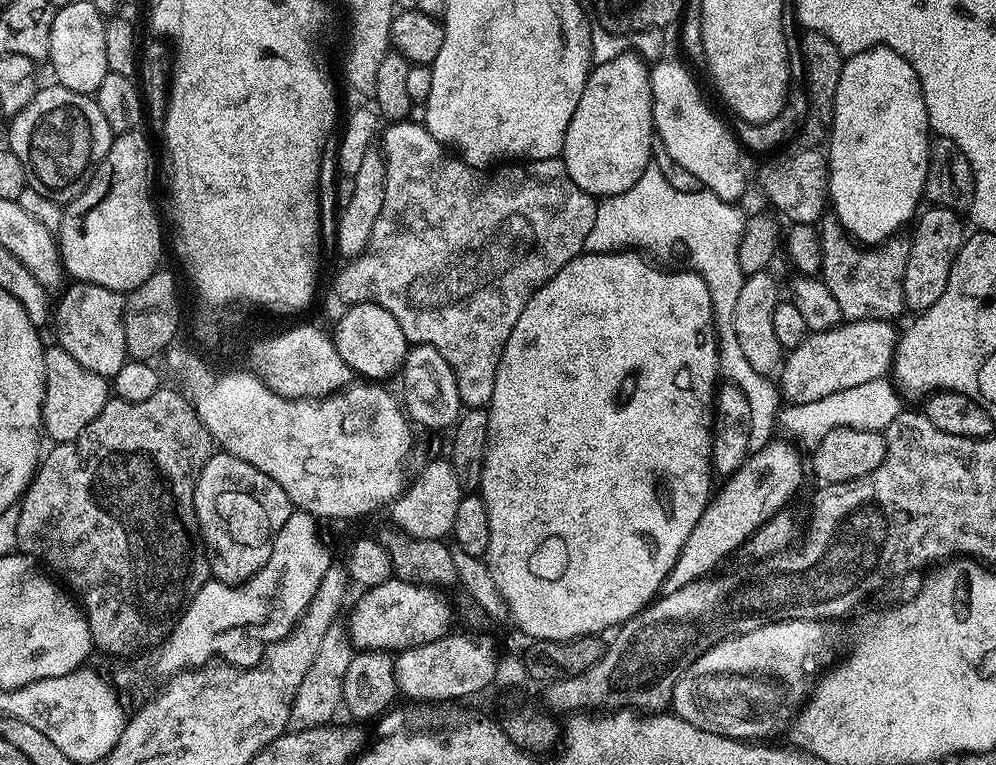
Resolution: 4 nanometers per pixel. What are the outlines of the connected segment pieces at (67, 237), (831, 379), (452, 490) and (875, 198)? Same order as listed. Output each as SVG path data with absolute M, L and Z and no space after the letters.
M143 131L121 132L113 139L110 150L106 154L106 158L91 173L87 186L82 190L82 194L78 194L78 198L74 198L63 209L64 217L60 220L60 232L58 231L58 247L60 249L60 262L64 265L65 273L73 281L82 284L93 284L94 286L106 286L106 290L114 290L115 292L123 292L125 294L134 291L138 286L142 286L142 282L146 282L146 278L150 278L150 274L154 274L161 267L160 255L164 252L164 236L160 233L160 220L156 217L156 208L152 205L152 188L148 185L148 171L152 168L152 148L148 145L148 140L143 136Z
M853 320L827 332L814 332L802 346L791 349L783 357L778 372L778 387L783 397L796 404L814 402L862 382L885 379L893 371L896 359L898 334L896 324L887 320Z
M451 459L432 460L413 480L411 477L403 494L392 501L391 523L407 536L444 540L451 533L454 526L454 513L458 511L458 502L464 495L466 490L458 482L458 474L454 474Z
M883 46L867 48L865 52L859 52L858 54L847 57L842 66L842 74L838 78L838 94L834 98L830 134L832 134L832 137L828 140L826 159L828 162L827 199L830 201L831 211L839 220L845 233L847 233L851 239L853 236L854 239L861 240L864 246L880 246L885 242L891 241L893 237L897 235L895 232L898 231L899 228L906 227L905 229L907 229L909 225L917 219L918 213L921 211L922 201L925 199L924 187L926 186L926 174L928 173L928 155L932 149L924 91L922 90L920 79L914 70L914 66L910 62L906 62L906 58L902 58L902 54L898 54L894 50Z

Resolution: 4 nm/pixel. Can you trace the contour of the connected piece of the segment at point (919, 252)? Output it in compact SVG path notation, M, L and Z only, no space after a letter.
M928 206L919 213L911 229L909 257L906 260L904 306L909 313L925 312L934 306L934 302L938 302L938 298L942 298L942 290L946 290L946 282L950 282L954 258L958 258L958 250L966 239L964 224L960 220L963 220L961 213L949 208Z

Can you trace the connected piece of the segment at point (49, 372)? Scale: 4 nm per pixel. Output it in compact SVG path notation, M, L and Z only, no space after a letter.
M48 346L44 350L44 405L42 406L42 428L49 441L61 444L78 438L94 418L98 410L110 399L110 384L105 377L86 370L71 354L59 346Z

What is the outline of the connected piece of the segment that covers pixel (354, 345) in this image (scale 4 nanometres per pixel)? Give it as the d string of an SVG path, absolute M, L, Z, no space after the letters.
M353 304L343 310L345 312L334 331L336 349L338 354L342 354L342 362L346 362L357 377L368 382L384 382L387 376L395 377L404 367L410 345L394 314L390 314L390 310L382 310L382 306L377 304Z

